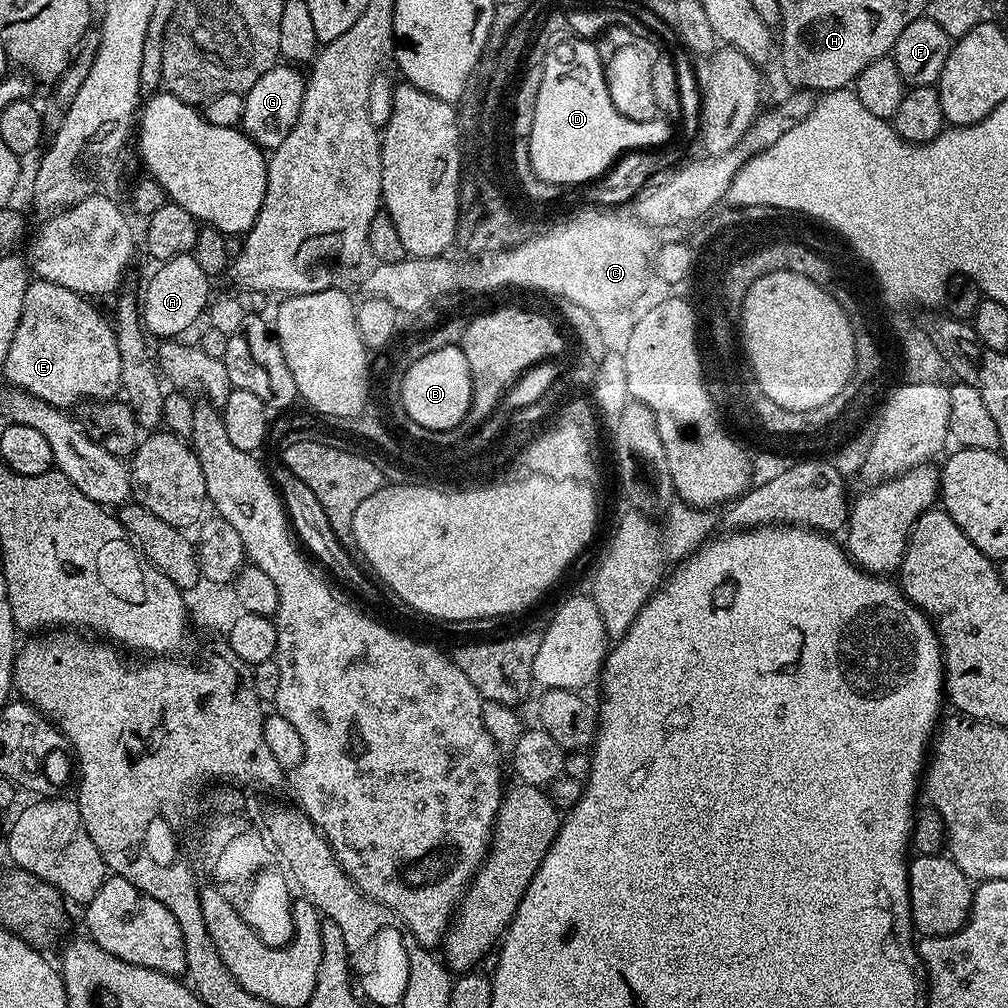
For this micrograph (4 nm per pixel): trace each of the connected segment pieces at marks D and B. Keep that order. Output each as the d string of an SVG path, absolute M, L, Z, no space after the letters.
M567 38L553 43L544 58L542 86L538 86L538 98L534 106L534 116L527 129L530 142L530 162L537 181L545 180L548 186L554 184L587 185L604 175L604 164L615 161L617 153L623 151L656 150L671 138L672 132L668 120L655 118L650 121L632 121L615 108L608 92L605 76L605 61L588 38Z
M446 345L429 352L424 357L412 360L405 367L404 378L399 388L399 407L418 426L432 431L446 431L458 426L470 410L472 379L470 362L459 346Z

